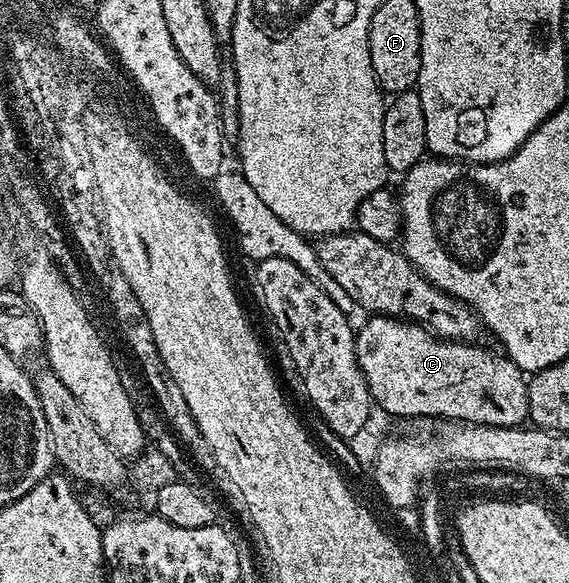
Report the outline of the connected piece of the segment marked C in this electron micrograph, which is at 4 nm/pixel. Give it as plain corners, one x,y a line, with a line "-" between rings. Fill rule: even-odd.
376,314
368,317
362,328
356,329
357,338
357,361
361,367
361,373
365,376
365,381
369,387
369,394
373,397
373,403
378,409
390,412
393,416
413,416
412,418
438,418
442,416
445,422
464,422
465,424
486,424
492,428
515,428
524,425
529,420
529,403
527,402
527,390
529,382
526,373
522,372
515,362
504,354
496,356
493,352
488,352
485,348
480,348
477,342
462,342
460,340
442,340
439,336
434,336
428,327
402,320
395,316
379,316

